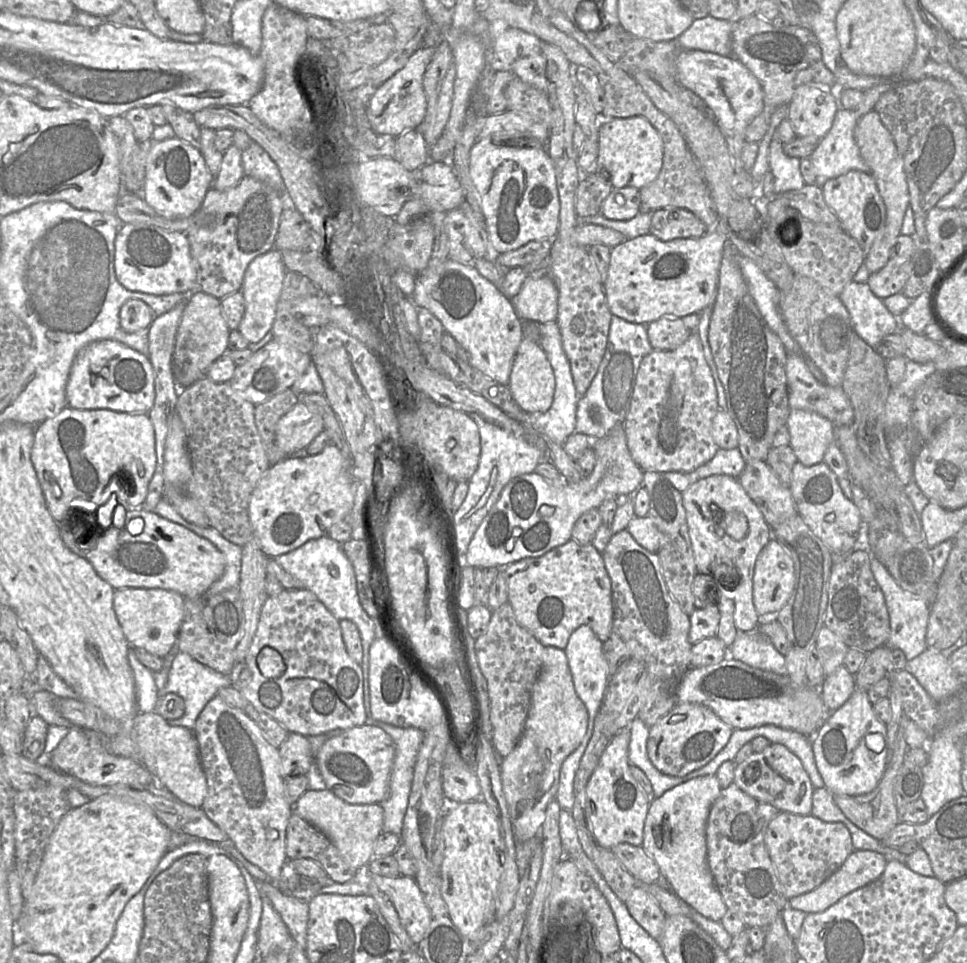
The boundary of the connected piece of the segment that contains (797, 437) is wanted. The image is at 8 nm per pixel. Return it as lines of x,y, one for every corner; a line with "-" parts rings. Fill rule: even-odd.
791,409
786,426
789,446
804,466
822,462
827,448
835,442
835,426
815,412

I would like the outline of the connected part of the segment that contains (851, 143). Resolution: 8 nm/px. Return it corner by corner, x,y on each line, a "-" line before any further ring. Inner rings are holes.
879,84
863,91
863,101
855,110
846,110
843,108
837,110
831,129
819,140
809,157
815,175
815,186
821,188
827,180
846,174
849,171
861,171
871,175
870,169
863,161
855,142
854,129
859,119
873,110
880,96
891,89
892,86
892,84

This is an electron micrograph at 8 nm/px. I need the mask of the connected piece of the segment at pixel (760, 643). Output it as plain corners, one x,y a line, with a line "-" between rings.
758,629
739,632
729,648
729,657
753,668
786,675
785,657

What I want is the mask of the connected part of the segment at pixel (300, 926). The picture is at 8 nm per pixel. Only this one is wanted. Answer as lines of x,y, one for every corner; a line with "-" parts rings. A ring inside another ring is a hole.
258,882
261,896
267,896
286,925
294,942
306,947
309,901
284,894
273,882

